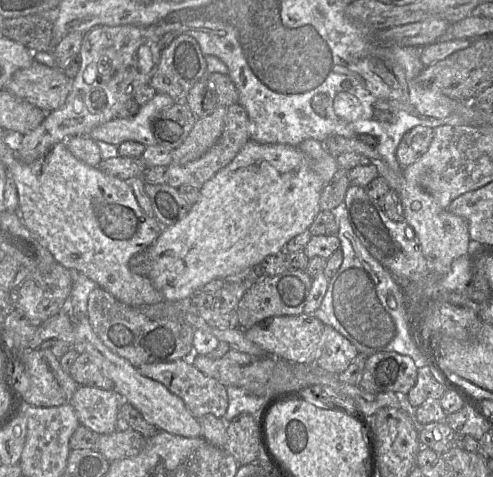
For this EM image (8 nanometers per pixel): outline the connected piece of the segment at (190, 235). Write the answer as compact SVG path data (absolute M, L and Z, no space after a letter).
M250 139L227 166L202 185L200 198L192 205L188 214L174 225L163 227L158 238L147 248L151 256L151 270L148 277L152 285L162 294L164 301L174 302L191 297L195 291L214 279L224 279L229 275L253 267L268 255L281 253L286 243L307 230L320 212L319 200L324 186L322 179L311 169L307 156L297 146L261 144Z

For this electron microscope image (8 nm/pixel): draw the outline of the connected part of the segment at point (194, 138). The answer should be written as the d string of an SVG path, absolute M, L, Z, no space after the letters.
M220 106L210 115L196 120L185 141L171 150L171 164L186 164L205 154L220 138L227 107Z

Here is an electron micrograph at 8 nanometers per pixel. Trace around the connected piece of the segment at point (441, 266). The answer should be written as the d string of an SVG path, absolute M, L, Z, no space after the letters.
M403 169L399 175L398 195L403 205L405 221L415 231L422 254L429 265L429 271L435 275L445 275L453 261L465 255L469 263L473 262L473 246L477 242L471 241L465 219L440 207L430 194L419 186L410 184L403 176Z

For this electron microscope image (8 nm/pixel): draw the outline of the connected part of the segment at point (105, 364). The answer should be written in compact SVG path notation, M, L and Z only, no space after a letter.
M88 315L75 319L75 338L71 348L91 356L104 376L113 382L114 390L123 402L137 409L146 421L173 435L201 437L198 419L191 414L182 399L171 393L163 384L143 376L127 359L111 351L94 332Z

